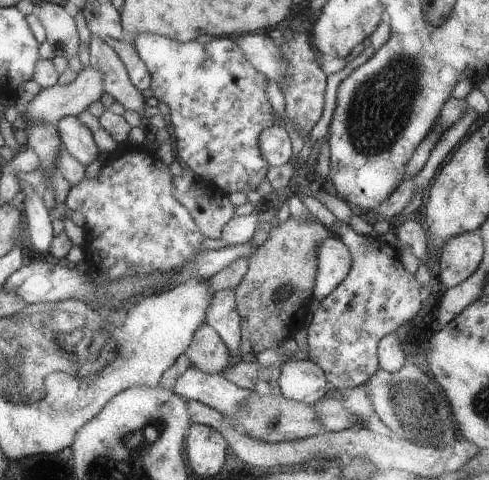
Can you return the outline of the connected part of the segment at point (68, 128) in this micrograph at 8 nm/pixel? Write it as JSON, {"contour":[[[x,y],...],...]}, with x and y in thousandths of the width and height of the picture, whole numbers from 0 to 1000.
{"contour":[[[131,244],[115,256],[112,267],[131,313],[168,346],[186,342],[202,321],[188,277],[160,252],[160,244]]]}

